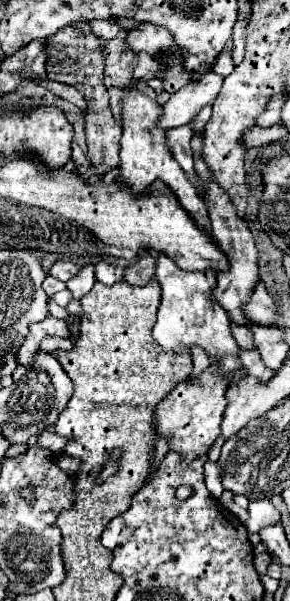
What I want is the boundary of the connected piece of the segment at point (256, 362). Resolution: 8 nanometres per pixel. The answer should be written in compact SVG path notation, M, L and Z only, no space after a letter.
M240 349L240 351L238 351L238 357L240 357L240 361L242 361L242 365L244 365L244 371L246 371L248 375L254 375L254 377L258 377L258 379L262 379L262 381L268 381L268 379L274 375L274 371L268 369L268 367L262 363L262 357L260 357L260 353L258 353L256 349L252 349L252 351Z

